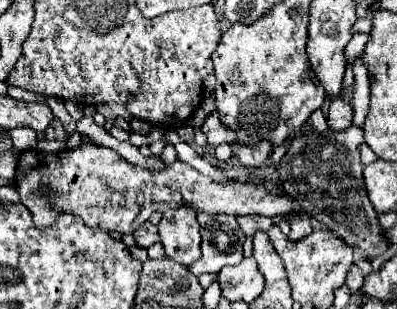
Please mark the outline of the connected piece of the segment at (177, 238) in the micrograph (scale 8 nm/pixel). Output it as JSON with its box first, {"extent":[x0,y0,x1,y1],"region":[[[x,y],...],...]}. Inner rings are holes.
{"extent":[158,208,200,268],"region":[[[176,208],[166,212],[158,226],[160,242],[166,256],[184,268],[200,260],[200,232],[196,224],[196,210]]]}

